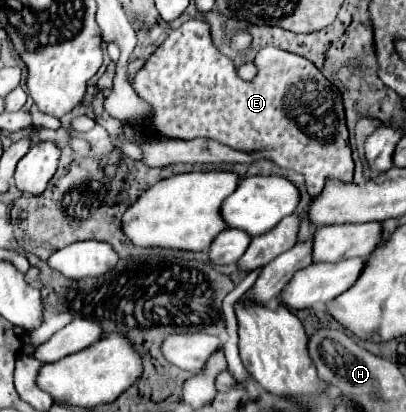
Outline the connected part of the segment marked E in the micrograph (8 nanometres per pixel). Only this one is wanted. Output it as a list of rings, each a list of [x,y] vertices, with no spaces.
[[[202,16],[190,18],[154,50],[154,54],[132,78],[134,92],[148,106],[152,106],[152,114],[142,122],[122,122],[122,134],[118,138],[128,142],[138,142],[140,136],[174,140],[192,140],[200,136],[214,138],[232,146],[234,150],[260,154],[264,160],[274,162],[282,170],[302,174],[310,196],[316,196],[322,190],[328,176],[342,182],[352,182],[354,160],[340,90],[336,90],[334,84],[328,82],[314,64],[310,64],[310,60],[272,46],[266,46],[256,54],[256,66],[258,74],[252,82],[240,80],[234,72],[232,60],[212,44],[210,24]]]

